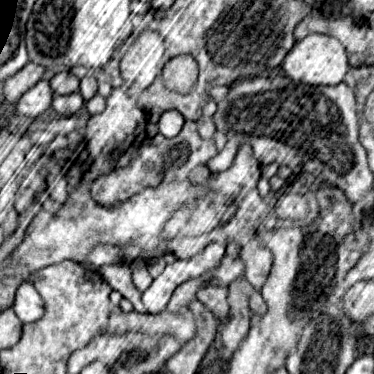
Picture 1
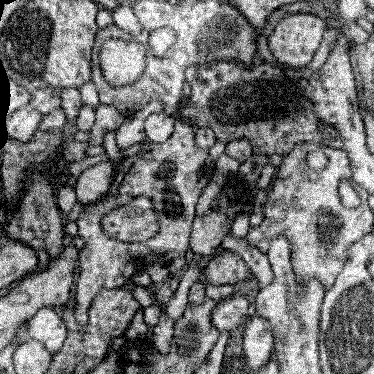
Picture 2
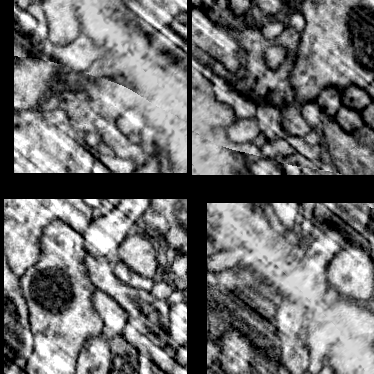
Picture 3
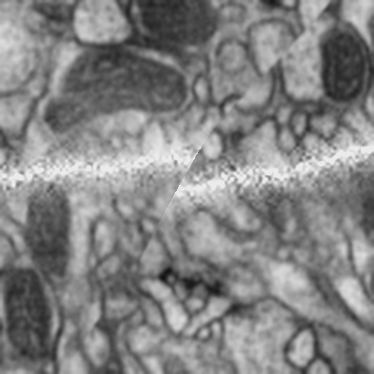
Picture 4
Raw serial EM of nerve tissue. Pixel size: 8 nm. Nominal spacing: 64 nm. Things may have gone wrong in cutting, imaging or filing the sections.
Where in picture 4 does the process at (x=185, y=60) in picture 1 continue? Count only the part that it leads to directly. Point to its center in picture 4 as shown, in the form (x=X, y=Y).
(x=232, y=56)

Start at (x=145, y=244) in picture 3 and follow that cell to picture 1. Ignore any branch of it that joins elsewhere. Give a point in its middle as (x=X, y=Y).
(x=214, y=298)

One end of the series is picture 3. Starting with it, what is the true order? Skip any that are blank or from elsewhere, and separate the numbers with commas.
3, 2, 4, 1

